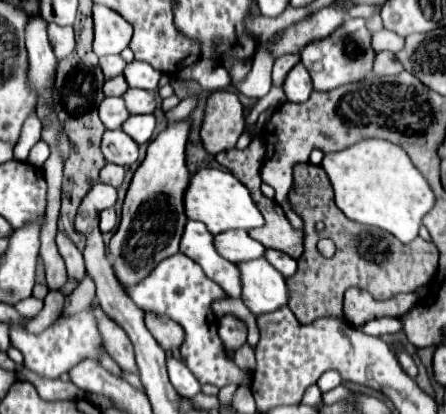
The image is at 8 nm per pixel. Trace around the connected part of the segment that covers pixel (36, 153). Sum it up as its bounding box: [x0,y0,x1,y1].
[29,141,49,167]

